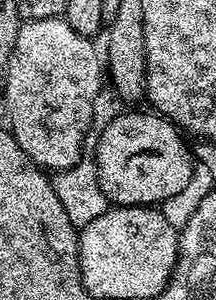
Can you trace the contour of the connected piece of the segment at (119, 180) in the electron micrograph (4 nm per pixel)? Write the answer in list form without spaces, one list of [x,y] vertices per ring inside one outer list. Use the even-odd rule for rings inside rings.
[[[150,110],[147,111],[131,111],[128,115],[119,115],[116,119],[109,120],[99,135],[99,148],[93,152],[99,184],[104,194],[112,204],[121,207],[162,204],[167,198],[176,196],[185,185],[189,184],[196,166],[193,162],[192,148],[189,143],[187,147],[188,140],[181,134],[180,128],[176,127],[170,119],[165,119]]]

